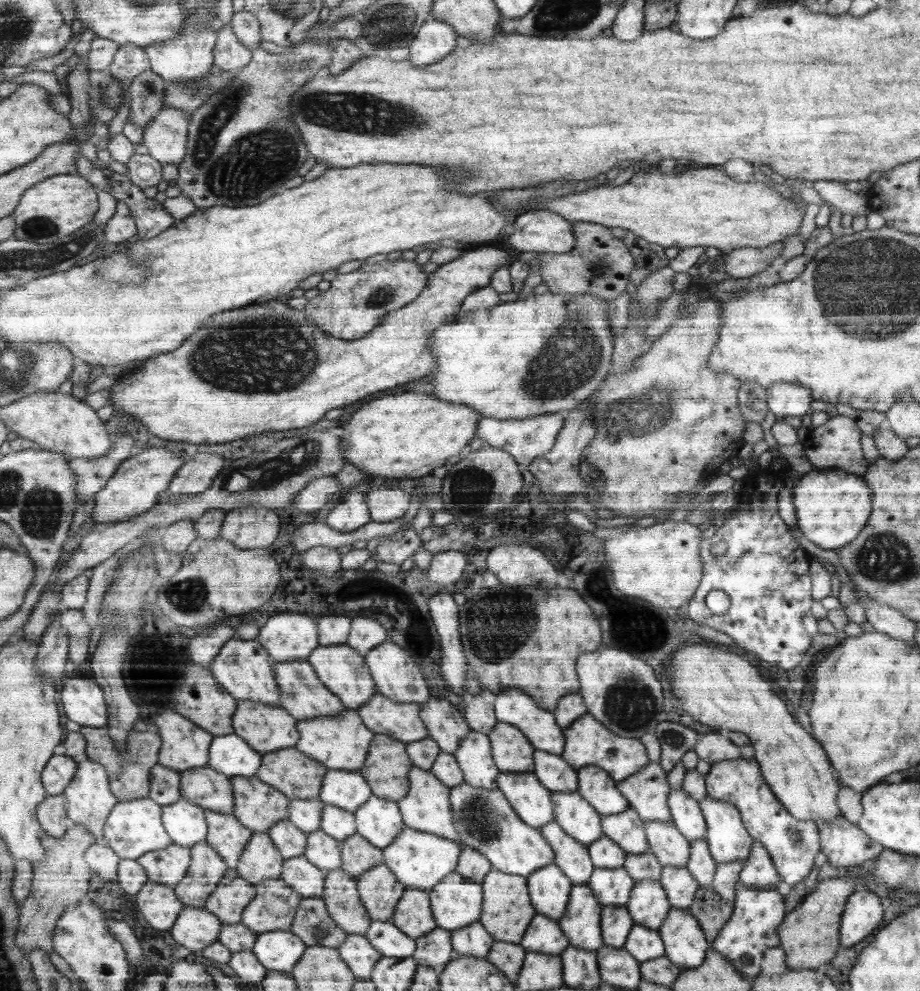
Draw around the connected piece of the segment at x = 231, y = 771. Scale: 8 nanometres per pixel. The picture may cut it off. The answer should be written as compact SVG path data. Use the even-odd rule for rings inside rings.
M237 734L217 736L212 739L209 748L207 767L234 778L257 775L264 756Z

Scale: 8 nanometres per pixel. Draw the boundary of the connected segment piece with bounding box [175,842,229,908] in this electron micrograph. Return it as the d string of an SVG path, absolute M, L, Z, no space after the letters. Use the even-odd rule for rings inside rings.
M206 842L189 849L192 852L190 879L181 880L175 888L176 895L186 906L204 908L206 899L216 890L229 865L217 849Z

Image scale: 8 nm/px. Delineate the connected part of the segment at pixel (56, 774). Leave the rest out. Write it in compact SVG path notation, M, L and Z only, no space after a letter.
M62 751L54 756L42 772L41 781L49 796L58 796L65 792L66 786L77 775L78 766L72 757L65 756Z

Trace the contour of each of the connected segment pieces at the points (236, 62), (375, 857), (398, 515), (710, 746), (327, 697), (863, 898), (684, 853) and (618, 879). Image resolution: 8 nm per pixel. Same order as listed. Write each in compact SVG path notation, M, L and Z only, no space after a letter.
M230 24L220 25L217 44L213 50L213 65L235 74L250 62L253 51L248 50L234 34Z
M354 834L340 842L341 868L357 879L365 870L383 862L381 848L370 844L360 834Z
M402 489L368 491L369 512L374 522L386 522L404 518L410 506L410 494Z
M718 731L700 735L693 750L699 759L705 760L711 765L740 758L738 745L732 744L730 739L724 738Z
M307 659L274 662L274 671L281 691L281 707L286 709L290 716L295 717L298 721L323 716L338 716L349 710L345 708L345 703L340 697L330 692L330 689L322 684L321 679L313 669L313 665Z
M859 885L858 890L849 896L841 916L839 933L842 938L842 948L850 948L852 944L858 944L860 940L864 940L880 922L882 922L880 898L876 894L872 894L872 891L868 892L864 885Z
M646 822L650 852L662 866L686 867L692 852L692 843L673 822Z
M623 866L615 869L597 868L588 881L586 885L593 890L593 895L602 906L625 906L636 882Z

